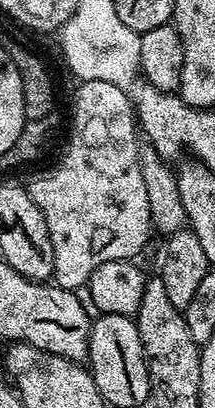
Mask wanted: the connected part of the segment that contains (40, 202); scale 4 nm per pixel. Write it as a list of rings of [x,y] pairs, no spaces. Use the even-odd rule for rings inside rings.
[[[82,81],[75,91],[75,108],[71,111],[71,136],[67,139],[67,148],[59,159],[59,164],[52,171],[36,177],[32,183],[26,184],[27,192],[33,197],[37,209],[45,217],[45,225],[49,229],[49,241],[53,241],[53,269],[55,270],[53,282],[57,287],[63,287],[67,291],[78,292],[86,288],[87,282],[91,280],[91,274],[105,261],[121,261],[122,259],[134,260],[135,255],[143,251],[143,246],[153,236],[151,226],[151,214],[149,213],[149,197],[145,193],[145,181],[141,177],[141,165],[139,164],[139,143],[135,139],[137,135],[137,114],[133,106],[133,99],[124,88],[117,85],[109,85],[109,81]]]

